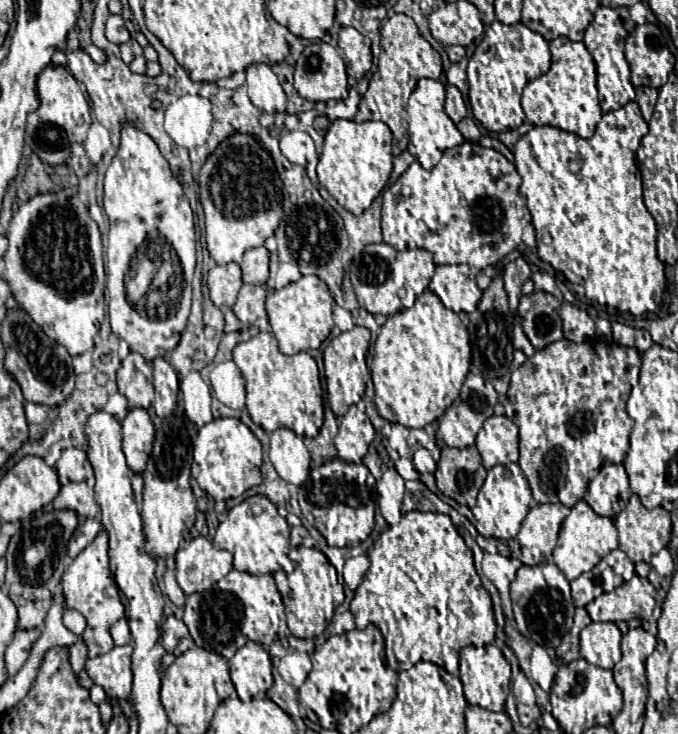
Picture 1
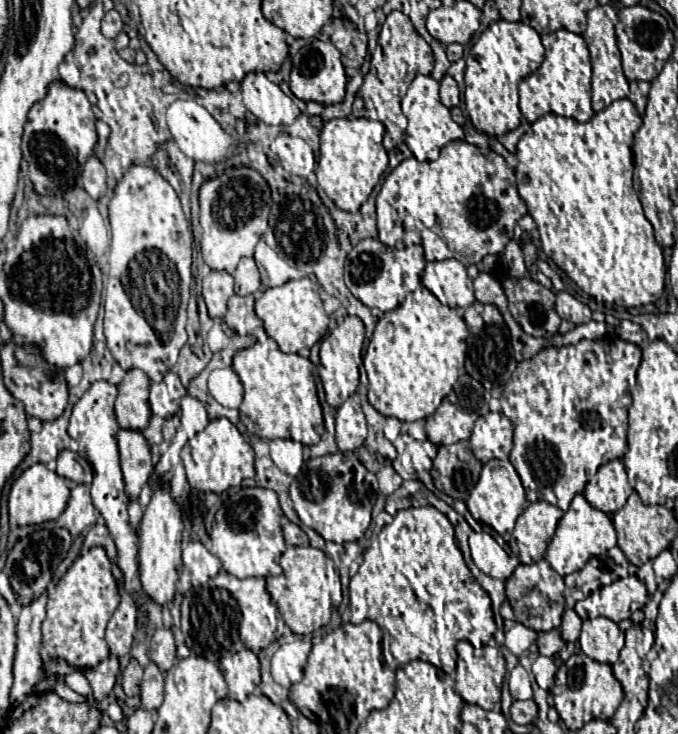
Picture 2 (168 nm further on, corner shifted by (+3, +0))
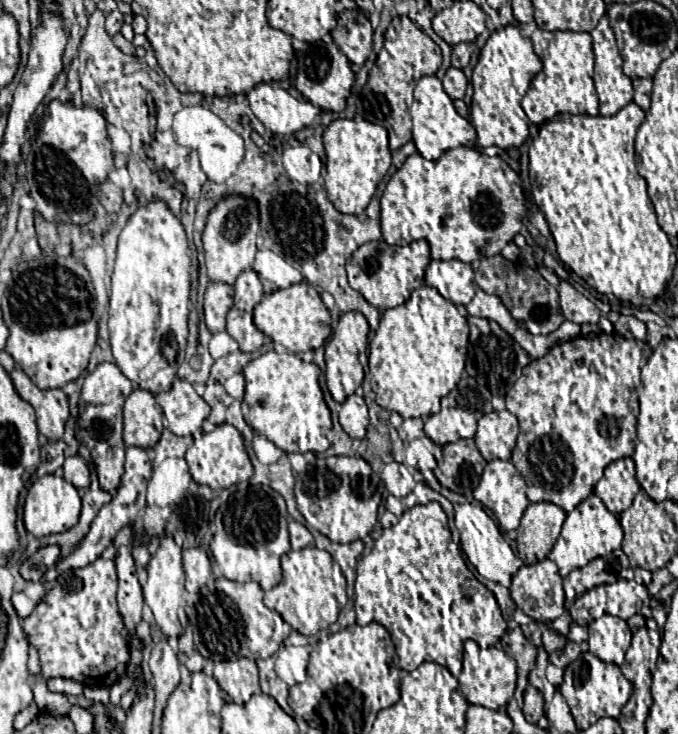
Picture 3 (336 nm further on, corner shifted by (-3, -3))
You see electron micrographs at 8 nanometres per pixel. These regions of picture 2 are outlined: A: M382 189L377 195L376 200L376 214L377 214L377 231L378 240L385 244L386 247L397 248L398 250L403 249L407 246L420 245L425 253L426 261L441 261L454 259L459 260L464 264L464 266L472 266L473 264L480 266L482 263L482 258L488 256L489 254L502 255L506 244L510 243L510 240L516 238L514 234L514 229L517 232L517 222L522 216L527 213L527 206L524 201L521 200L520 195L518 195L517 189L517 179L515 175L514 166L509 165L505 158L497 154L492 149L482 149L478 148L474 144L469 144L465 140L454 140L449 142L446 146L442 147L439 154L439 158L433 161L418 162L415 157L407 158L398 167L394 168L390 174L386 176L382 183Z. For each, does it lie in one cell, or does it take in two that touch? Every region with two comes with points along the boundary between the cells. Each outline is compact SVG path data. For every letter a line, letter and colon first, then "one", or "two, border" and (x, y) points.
A: one

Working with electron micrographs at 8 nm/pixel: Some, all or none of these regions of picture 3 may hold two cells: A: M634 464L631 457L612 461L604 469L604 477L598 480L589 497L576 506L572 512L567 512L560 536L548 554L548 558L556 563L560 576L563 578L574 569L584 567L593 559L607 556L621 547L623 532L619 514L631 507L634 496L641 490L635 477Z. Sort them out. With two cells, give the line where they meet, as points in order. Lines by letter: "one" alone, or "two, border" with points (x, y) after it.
A: two, border (593, 491), (601, 502), (618, 516)

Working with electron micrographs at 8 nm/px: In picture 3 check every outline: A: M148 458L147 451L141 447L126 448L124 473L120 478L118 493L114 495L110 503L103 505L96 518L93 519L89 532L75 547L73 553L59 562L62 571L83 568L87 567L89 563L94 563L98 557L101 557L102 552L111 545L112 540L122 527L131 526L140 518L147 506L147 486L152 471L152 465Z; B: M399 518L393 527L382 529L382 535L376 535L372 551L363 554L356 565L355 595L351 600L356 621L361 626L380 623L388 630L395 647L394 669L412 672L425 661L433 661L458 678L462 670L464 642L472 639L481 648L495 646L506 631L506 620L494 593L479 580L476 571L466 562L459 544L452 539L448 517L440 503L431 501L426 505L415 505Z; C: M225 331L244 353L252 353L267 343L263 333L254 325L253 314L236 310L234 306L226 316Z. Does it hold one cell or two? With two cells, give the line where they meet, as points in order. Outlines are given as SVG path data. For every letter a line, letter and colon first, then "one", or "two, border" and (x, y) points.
A: one
B: one
C: one

